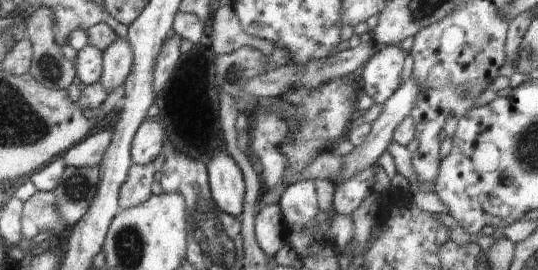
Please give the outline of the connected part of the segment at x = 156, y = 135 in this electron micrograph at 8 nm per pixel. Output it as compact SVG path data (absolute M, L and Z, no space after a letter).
M153 117L146 118L134 135L130 149L132 164L147 165L153 163L162 152L164 143L167 142L166 129L158 121L152 121Z

